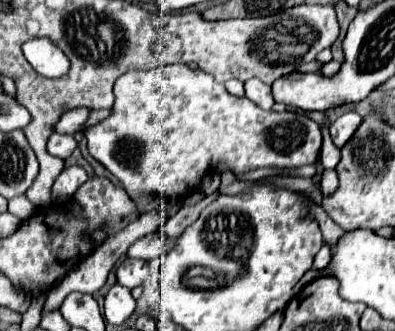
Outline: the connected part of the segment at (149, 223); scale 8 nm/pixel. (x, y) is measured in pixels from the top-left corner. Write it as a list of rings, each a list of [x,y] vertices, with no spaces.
[[[149,211],[149,213],[143,213],[137,221],[133,221],[127,229],[123,229],[121,233],[117,233],[115,237],[111,237],[111,239],[107,239],[103,245],[99,245],[87,259],[83,259],[75,269],[71,269],[69,275],[67,275],[63,281],[59,281],[53,289],[49,289],[47,299],[45,299],[45,305],[43,305],[43,313],[49,313],[49,311],[53,311],[53,309],[59,309],[59,305],[63,303],[63,299],[65,299],[71,291],[83,291],[83,293],[95,293],[95,291],[99,291],[99,289],[105,285],[107,275],[109,275],[111,269],[115,267],[117,259],[127,253],[129,245],[133,245],[137,239],[141,239],[141,237],[147,235],[147,233],[155,233],[157,227],[159,227],[159,215],[157,215],[157,211]]]

